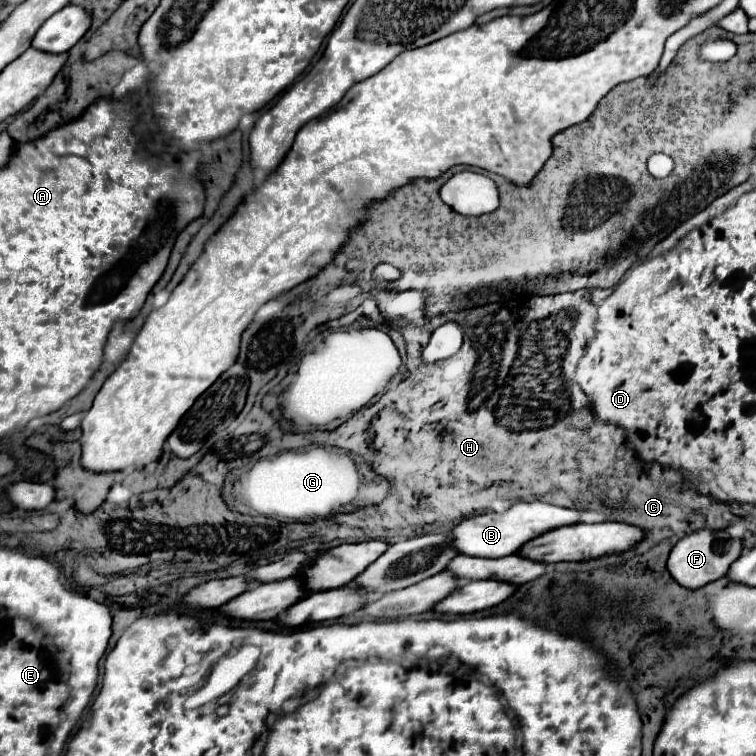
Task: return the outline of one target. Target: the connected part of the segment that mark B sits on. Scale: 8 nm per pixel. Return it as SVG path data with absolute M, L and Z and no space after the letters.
M531 501L531 503L515 503L507 513L483 513L477 517L469 517L461 521L453 531L451 537L455 537L455 549L463 555L475 555L475 557L507 557L517 553L527 541L553 531L557 527L575 525L581 519L583 509L577 507L557 507L543 501Z

